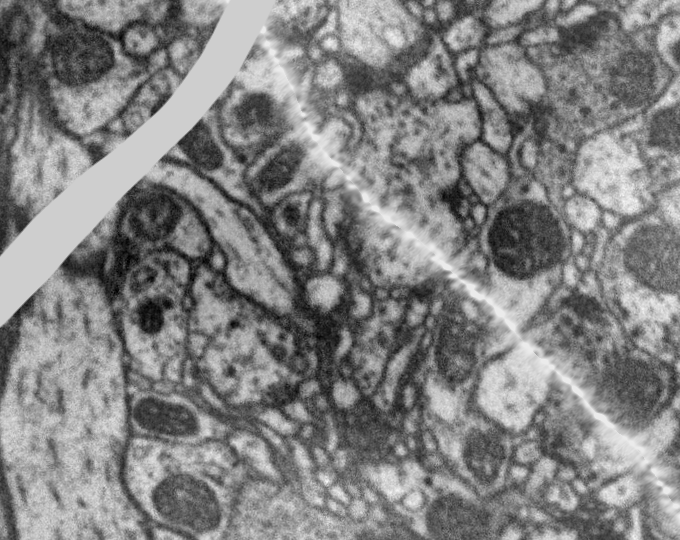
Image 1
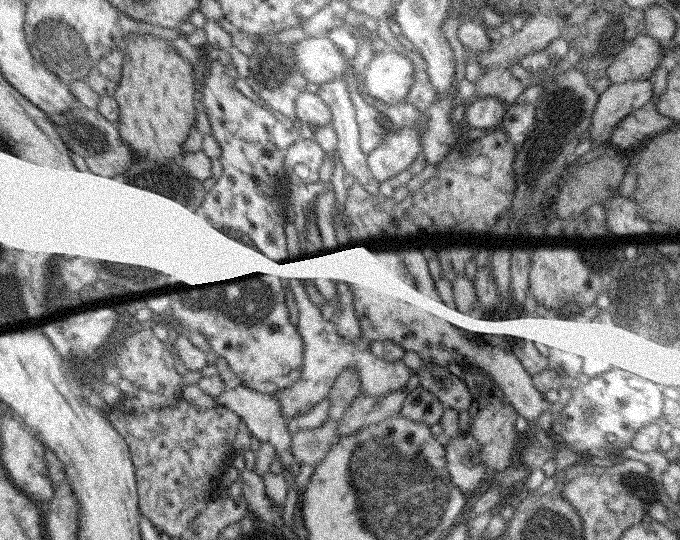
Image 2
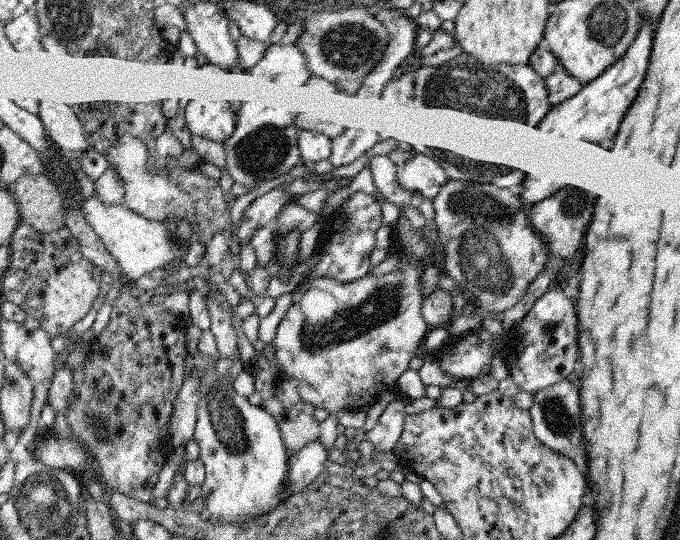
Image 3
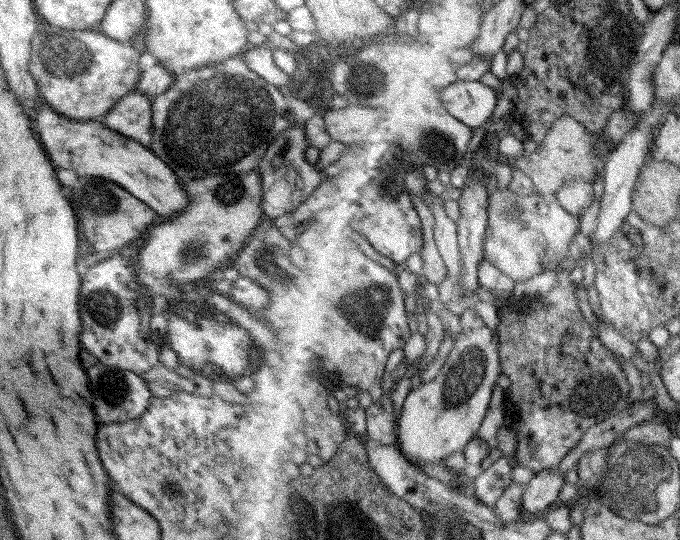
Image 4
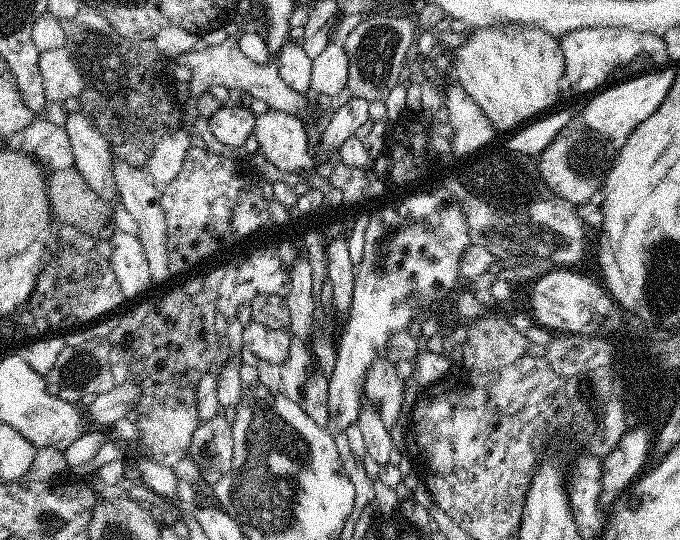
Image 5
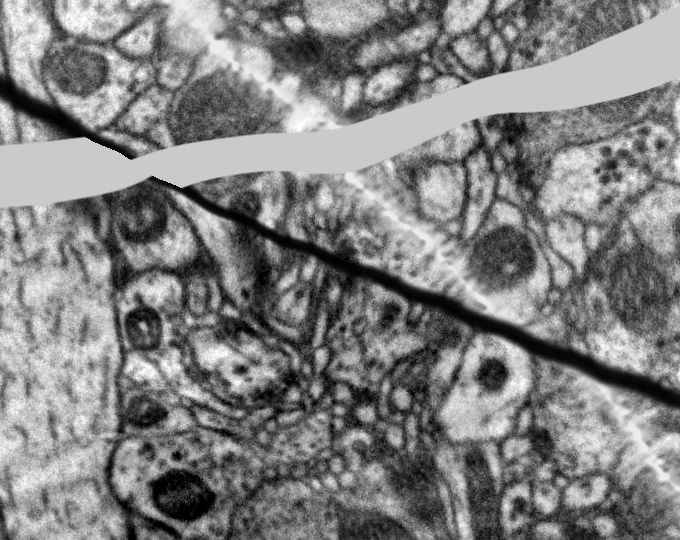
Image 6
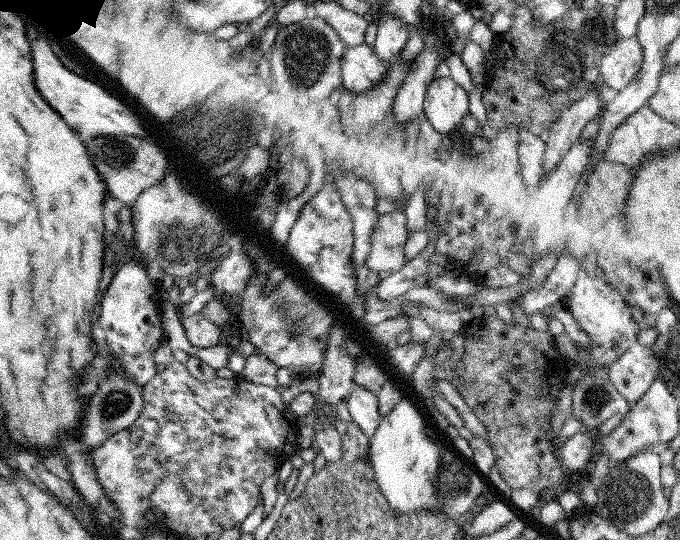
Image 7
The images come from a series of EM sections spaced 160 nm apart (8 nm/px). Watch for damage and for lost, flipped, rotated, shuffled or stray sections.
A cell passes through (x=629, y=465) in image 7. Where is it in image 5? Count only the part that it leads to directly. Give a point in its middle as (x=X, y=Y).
(x=12, y=456)

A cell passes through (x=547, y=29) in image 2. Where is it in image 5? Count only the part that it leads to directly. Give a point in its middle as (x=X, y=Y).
(x=223, y=65)

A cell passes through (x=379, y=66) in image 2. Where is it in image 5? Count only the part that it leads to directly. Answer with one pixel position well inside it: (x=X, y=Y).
(x=294, y=68)

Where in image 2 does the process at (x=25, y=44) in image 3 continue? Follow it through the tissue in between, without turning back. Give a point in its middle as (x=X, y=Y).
(x=638, y=63)

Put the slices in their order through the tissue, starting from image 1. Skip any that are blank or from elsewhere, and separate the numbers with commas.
1, 6, 4, 3, 7, 5, 2

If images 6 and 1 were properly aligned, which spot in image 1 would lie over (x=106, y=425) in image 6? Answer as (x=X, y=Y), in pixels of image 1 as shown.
(x=110, y=425)

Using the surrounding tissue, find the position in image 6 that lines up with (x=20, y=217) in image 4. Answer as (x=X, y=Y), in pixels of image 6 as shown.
(x=55, y=238)

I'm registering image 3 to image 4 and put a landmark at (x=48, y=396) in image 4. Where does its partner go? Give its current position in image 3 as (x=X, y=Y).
(x=613, y=425)

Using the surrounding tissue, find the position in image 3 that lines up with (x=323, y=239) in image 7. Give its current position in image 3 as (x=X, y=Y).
(x=348, y=227)

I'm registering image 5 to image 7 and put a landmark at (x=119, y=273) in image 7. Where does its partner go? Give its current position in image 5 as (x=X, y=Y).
(x=576, y=270)

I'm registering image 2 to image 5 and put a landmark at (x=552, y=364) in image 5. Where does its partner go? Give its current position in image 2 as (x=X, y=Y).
(x=118, y=386)

